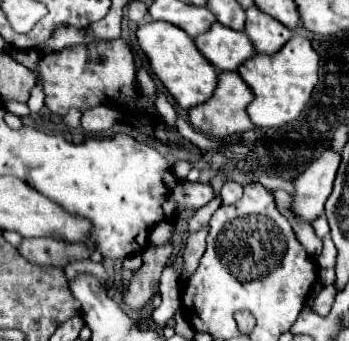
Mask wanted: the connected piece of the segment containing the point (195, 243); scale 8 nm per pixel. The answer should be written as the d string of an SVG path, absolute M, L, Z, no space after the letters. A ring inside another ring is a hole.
M203 224L197 232L189 234L187 248L185 248L185 254L183 254L185 264L181 268L181 284L185 284L189 280L189 276L195 272L195 268L199 266L199 260L205 252L205 246L207 246L207 242L205 242L207 234L209 234L209 224Z

